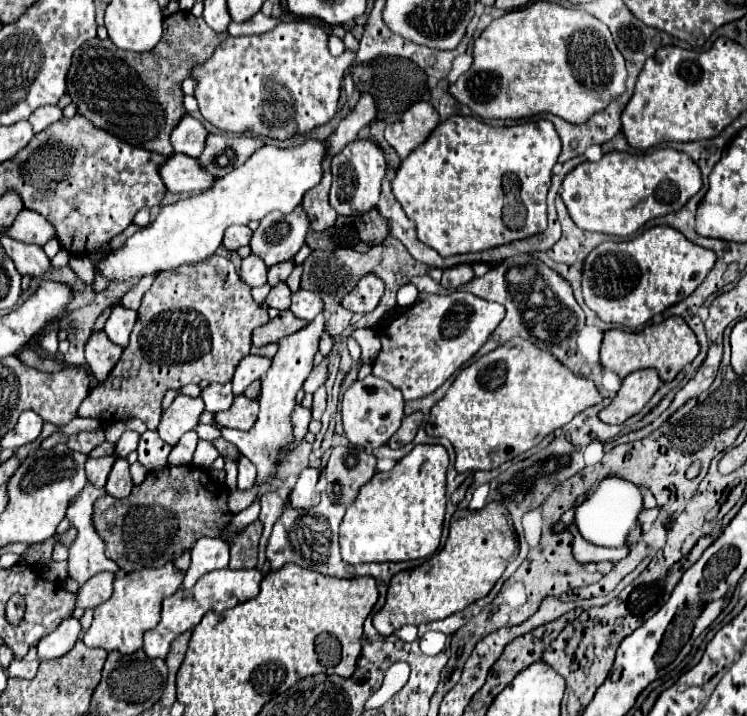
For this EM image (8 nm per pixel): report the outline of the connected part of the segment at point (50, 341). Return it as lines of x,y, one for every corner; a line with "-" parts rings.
58,330
48,332
48,334
40,340
40,346
42,346
50,356
54,356
54,354
58,352

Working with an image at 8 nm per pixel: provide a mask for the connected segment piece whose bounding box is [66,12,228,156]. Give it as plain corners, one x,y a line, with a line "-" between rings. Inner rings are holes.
174,12
164,20
164,36
160,44
152,48
152,52
126,52
116,48
110,38
92,38
84,42
72,56
66,92
76,104
78,114
88,118
96,128
110,132
126,144
170,156
174,152
170,146
170,132
186,114
180,84
190,74
190,68
208,60
214,48
226,38
228,32
214,32
202,18
196,18
190,12
-
128,104
136,104
136,112
132,108
122,110
-
102,106
106,106
106,110
102,110

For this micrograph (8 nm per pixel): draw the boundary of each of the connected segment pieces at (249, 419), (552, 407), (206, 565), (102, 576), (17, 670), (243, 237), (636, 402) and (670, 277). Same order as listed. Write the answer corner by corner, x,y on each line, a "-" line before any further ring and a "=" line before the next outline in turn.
244,394
234,398
234,404
230,406
230,410
226,412
218,412
214,416
214,420
220,426
228,426
228,428
238,428
238,430
248,430
252,428
252,424
256,422
259,412
258,400
252,400
=
512,338
510,342
466,366
456,376
444,398
432,406
424,430
428,436
448,438
452,442
456,452
456,472
492,470
512,460
514,456
528,452
544,436
568,424
582,410
600,404
600,400
602,396
592,380
576,376
570,368
560,364
548,350
542,350
532,342
526,342
524,338
=
198,538
192,546
192,562
184,578
184,588
192,588
200,576
212,570
226,568
230,560
228,544
220,538
=
100,572
92,576
84,586
78,588
76,592
76,606
78,608
96,608
104,600
112,596
112,582
114,574
112,572
=
14,660
8,666
8,676
18,676
18,678
34,678
36,676
36,668
38,668
38,660
28,662
28,660
=
230,226
224,234
224,248
238,250
240,246
248,246
252,238
252,230
248,226
=
648,368
648,370
638,370
628,374
622,380
622,386
618,390
618,394
614,396
614,400
600,410
598,418
606,424
622,424
626,422
630,416
638,414
646,402
654,396
654,392
660,388
662,380
658,376
656,370
=
654,226
632,240
604,242
588,254
582,270
584,302
604,322
636,328
668,306
688,298
714,262
716,254
712,250
692,244
676,228

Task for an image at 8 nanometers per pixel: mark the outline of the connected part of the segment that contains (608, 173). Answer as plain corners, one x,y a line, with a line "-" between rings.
674,148
646,154
612,150
598,162
580,162
562,182
562,200
578,228
610,236
632,236
650,218
680,210
702,188
696,162

